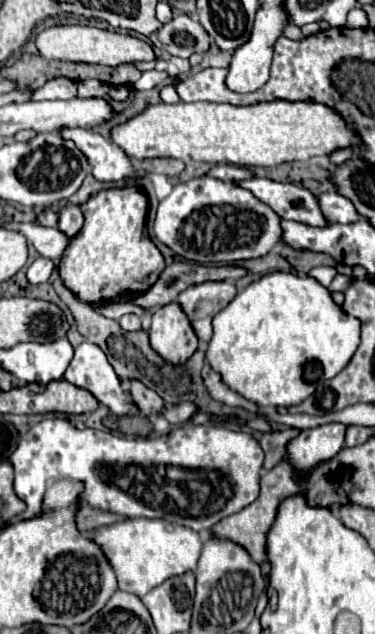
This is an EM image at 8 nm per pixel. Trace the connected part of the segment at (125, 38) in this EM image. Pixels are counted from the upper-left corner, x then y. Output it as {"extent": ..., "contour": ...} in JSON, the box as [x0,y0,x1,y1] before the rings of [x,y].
{"extent":[35,25,155,67],"contour":[[[53,25],[43,29],[35,45],[45,59],[59,59],[59,61],[75,61],[75,63],[101,63],[117,67],[121,63],[135,63],[135,61],[153,61],[155,51],[143,39],[131,37],[127,33],[117,33],[109,29],[97,29],[91,25]]]}

